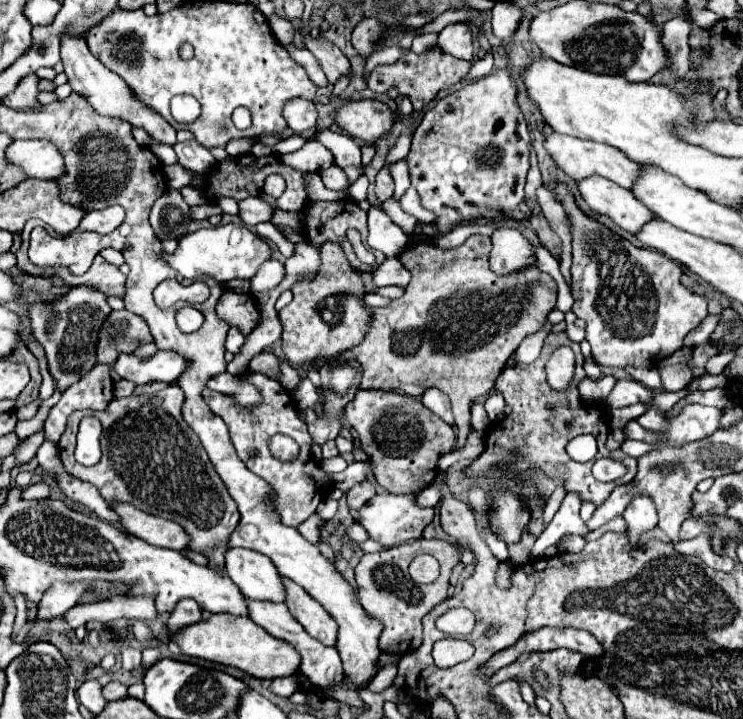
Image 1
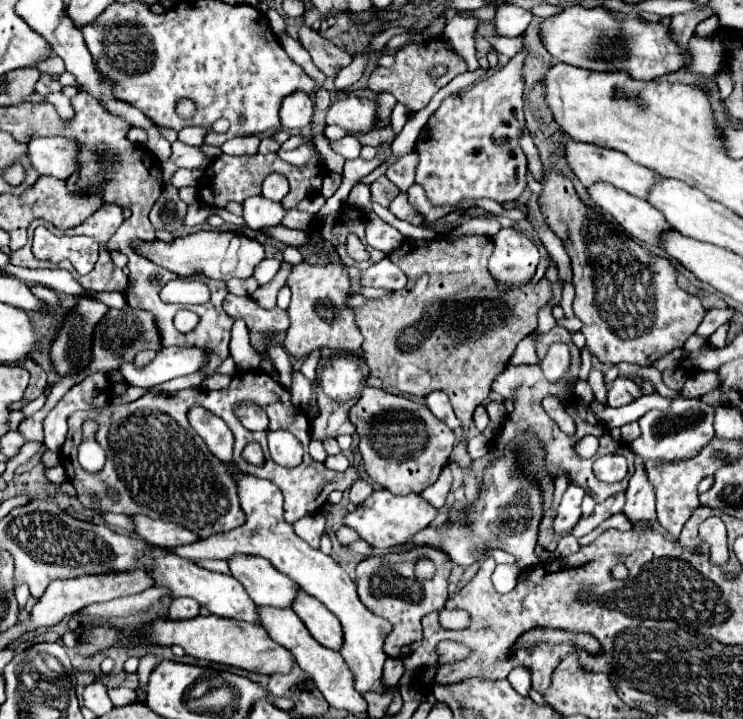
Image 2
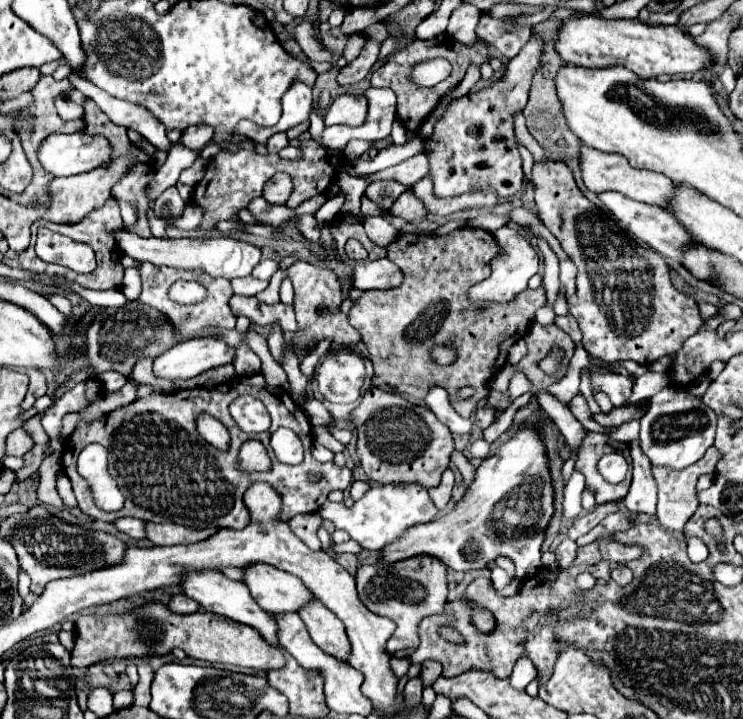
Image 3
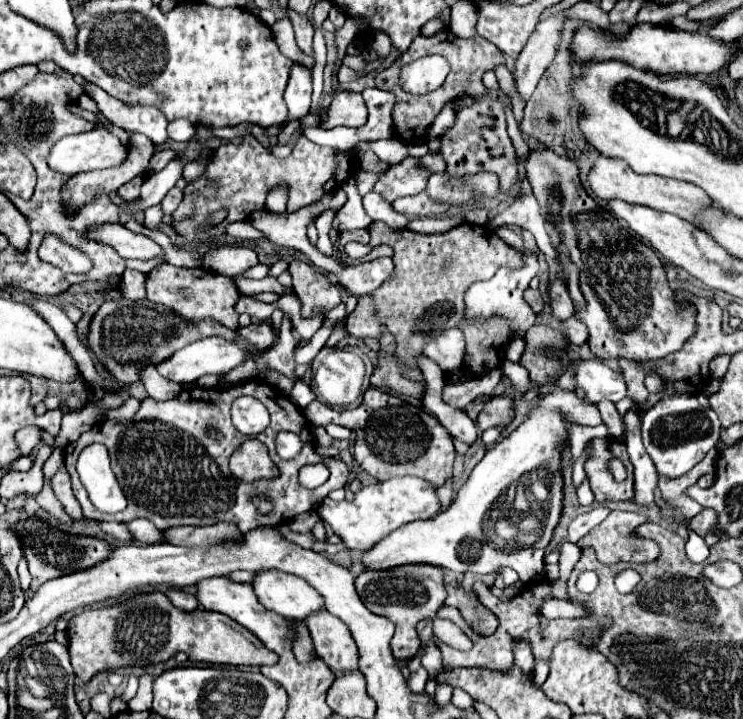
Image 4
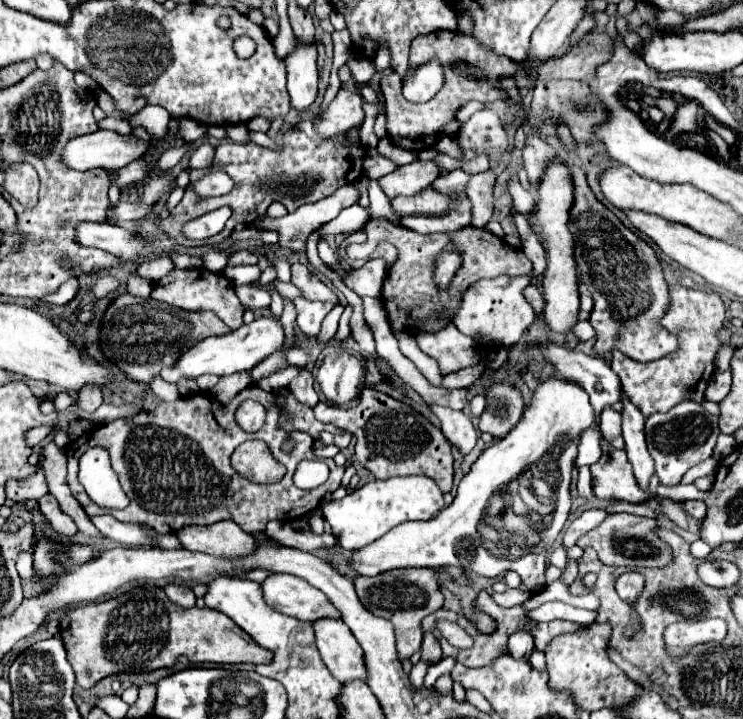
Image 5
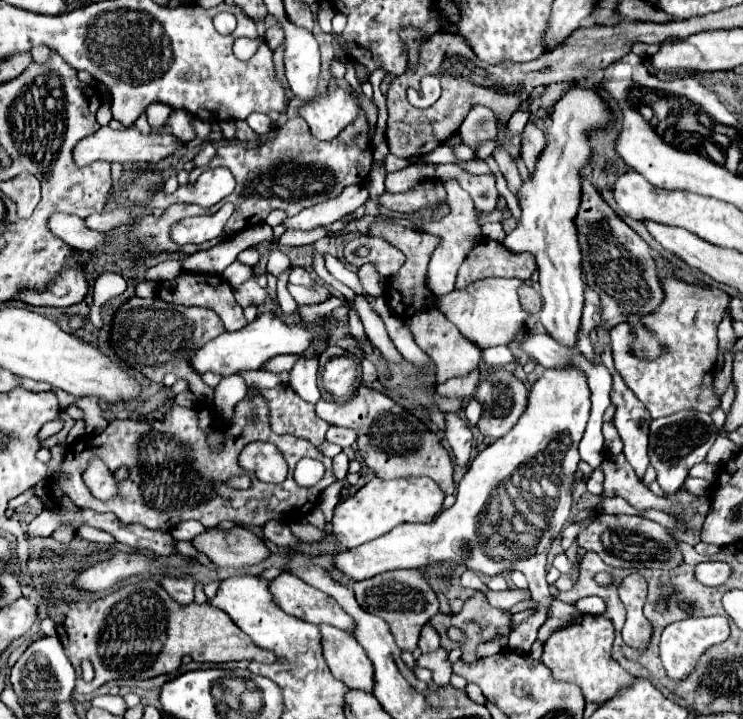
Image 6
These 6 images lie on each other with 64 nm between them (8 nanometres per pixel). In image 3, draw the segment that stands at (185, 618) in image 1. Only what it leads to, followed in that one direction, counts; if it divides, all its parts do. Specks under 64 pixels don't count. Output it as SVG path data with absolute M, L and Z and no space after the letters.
M176 594L176 596L172 596L168 608L176 614L194 614L198 610L198 604L196 604L196 600L190 600L184 594Z

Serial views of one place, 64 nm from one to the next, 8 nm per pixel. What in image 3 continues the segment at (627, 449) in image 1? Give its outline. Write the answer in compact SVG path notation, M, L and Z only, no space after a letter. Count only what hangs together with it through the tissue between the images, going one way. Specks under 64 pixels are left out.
M666 386L652 400L646 414L640 418L640 440L646 440L642 450L656 466L682 470L704 456L714 444L716 412L702 404L700 398L688 394L684 388Z

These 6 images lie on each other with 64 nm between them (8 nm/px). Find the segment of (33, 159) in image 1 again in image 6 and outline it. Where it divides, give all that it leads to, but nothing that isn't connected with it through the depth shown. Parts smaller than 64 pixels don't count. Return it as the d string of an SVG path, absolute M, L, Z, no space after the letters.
M102 126L96 134L86 136L84 140L80 140L76 144L76 148L72 150L76 166L84 168L92 162L104 160L104 162L118 162L118 164L140 164L140 162L158 162L166 156L172 156L172 152L176 150L176 146L180 144L178 138L174 138L170 132L162 130L162 132L150 132L150 134L140 134L134 128L128 128L124 132L116 132L110 130L108 126Z

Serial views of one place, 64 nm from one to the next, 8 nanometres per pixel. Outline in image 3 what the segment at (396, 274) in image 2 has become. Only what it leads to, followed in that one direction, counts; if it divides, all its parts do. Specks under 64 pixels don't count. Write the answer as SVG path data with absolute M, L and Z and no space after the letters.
M376 260L370 264L358 264L352 268L354 288L360 290L388 290L402 284L402 272L388 260Z

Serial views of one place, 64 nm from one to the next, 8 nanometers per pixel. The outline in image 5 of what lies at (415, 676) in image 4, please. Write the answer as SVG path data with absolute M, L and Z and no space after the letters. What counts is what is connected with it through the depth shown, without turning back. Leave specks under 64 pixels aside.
M419 662L417 664L412 668L409 677L412 686L420 688L424 684L424 677L429 665L420 665Z

